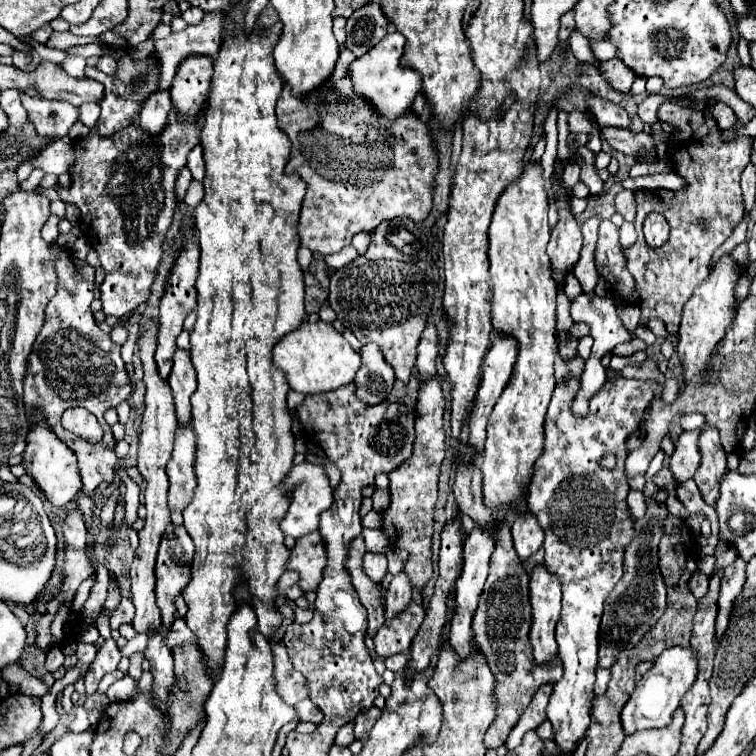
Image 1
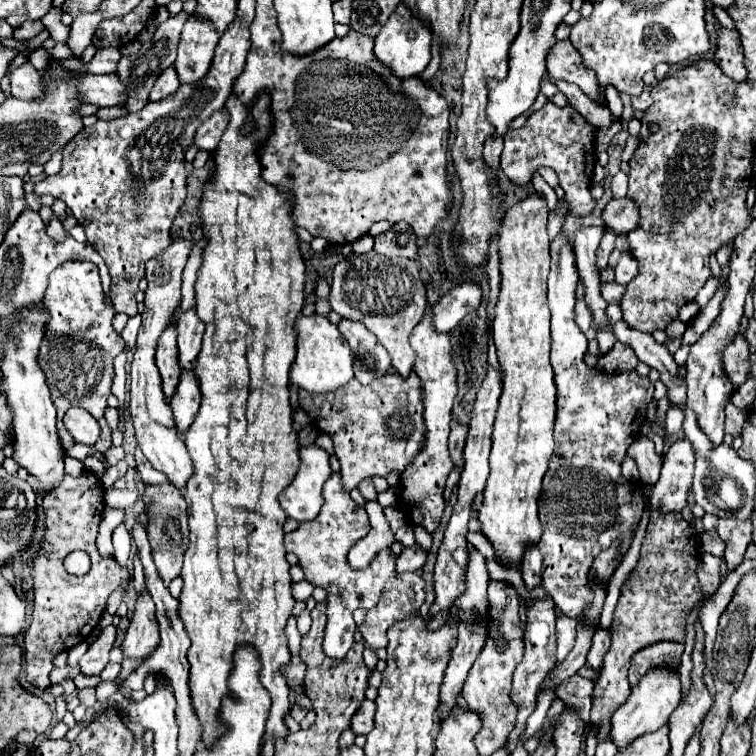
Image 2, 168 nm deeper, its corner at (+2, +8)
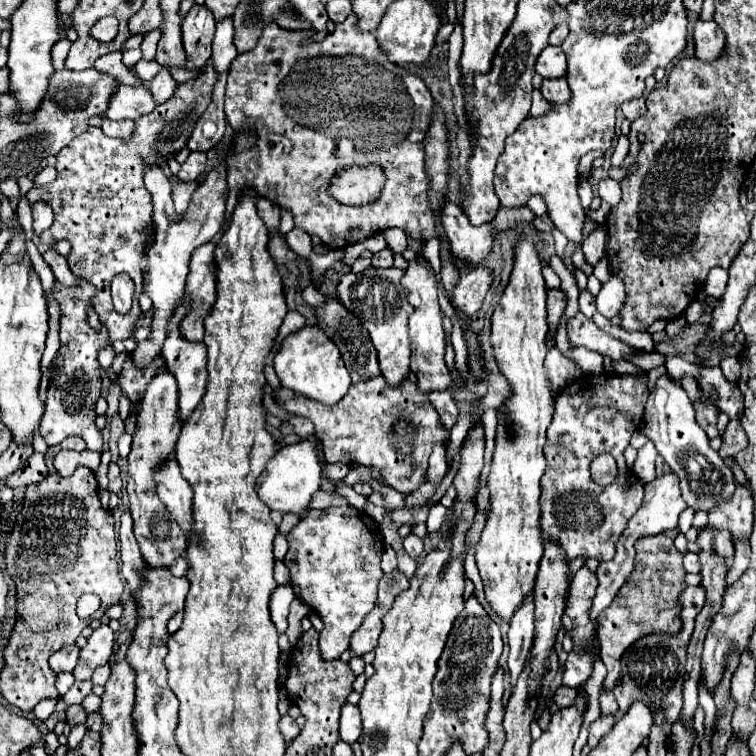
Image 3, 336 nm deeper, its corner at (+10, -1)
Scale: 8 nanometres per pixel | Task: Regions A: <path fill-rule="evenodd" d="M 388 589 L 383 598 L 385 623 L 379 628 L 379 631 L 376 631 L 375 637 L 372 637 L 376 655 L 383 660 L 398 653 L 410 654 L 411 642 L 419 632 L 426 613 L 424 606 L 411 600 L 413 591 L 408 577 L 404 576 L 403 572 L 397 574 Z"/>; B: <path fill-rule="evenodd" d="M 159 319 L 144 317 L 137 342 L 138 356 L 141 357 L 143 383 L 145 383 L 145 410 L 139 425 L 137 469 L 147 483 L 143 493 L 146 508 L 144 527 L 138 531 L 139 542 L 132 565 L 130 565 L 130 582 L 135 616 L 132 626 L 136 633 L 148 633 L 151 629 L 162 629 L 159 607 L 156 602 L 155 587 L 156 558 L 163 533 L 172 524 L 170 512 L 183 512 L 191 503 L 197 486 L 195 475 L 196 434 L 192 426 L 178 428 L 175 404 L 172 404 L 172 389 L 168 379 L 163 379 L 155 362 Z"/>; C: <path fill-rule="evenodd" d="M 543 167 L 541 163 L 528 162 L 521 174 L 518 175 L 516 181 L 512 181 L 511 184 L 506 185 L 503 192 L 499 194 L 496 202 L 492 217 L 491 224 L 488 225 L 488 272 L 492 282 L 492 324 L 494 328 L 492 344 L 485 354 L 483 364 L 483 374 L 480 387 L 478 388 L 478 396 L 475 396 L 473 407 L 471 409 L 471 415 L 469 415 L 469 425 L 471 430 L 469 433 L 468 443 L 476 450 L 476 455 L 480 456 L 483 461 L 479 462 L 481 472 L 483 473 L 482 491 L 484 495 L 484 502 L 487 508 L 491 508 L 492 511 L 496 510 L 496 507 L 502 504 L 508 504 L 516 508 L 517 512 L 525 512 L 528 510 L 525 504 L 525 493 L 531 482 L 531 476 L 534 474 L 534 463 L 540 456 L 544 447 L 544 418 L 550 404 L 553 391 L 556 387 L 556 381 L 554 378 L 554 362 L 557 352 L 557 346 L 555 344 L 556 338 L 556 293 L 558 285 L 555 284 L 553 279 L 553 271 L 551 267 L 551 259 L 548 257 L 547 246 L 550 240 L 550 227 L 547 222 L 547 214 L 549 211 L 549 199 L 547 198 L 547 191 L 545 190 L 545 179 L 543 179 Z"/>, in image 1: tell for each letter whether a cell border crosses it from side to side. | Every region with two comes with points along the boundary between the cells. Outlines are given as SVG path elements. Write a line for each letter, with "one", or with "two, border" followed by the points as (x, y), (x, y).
A: two, border (411, 600), (397, 615), (385, 620)
B: two, border (177, 427), (173, 451), (165, 467), (169, 483), (167, 489), (167, 508), (170, 511)
C: two, border (493, 334), (512, 336), (518, 343), (518, 354), (506, 387), (488, 416), (480, 456)

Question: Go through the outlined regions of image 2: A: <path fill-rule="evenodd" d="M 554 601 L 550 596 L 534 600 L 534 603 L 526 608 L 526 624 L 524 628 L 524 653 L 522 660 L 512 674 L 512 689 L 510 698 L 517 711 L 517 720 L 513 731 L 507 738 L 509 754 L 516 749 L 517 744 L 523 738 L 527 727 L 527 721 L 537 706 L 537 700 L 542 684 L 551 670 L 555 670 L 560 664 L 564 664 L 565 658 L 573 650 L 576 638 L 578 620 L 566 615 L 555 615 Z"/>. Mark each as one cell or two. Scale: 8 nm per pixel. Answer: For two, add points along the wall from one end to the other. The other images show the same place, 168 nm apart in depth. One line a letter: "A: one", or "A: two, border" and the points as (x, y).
A: two, border (558, 616), (555, 619), (555, 664), (557, 666)

